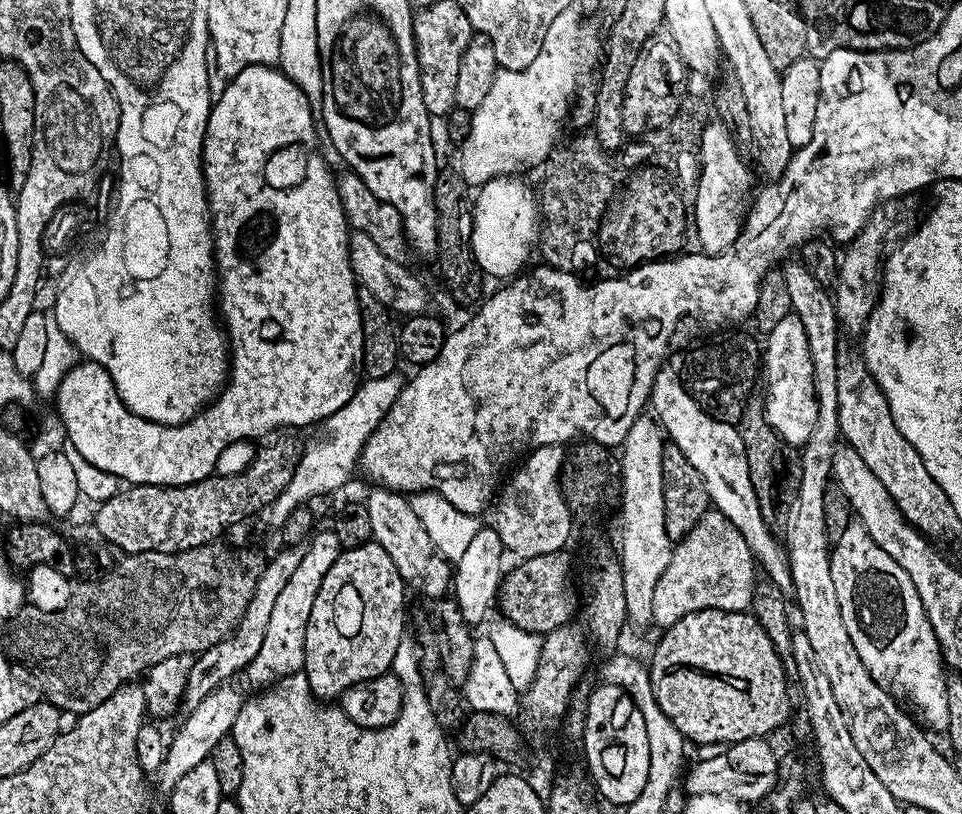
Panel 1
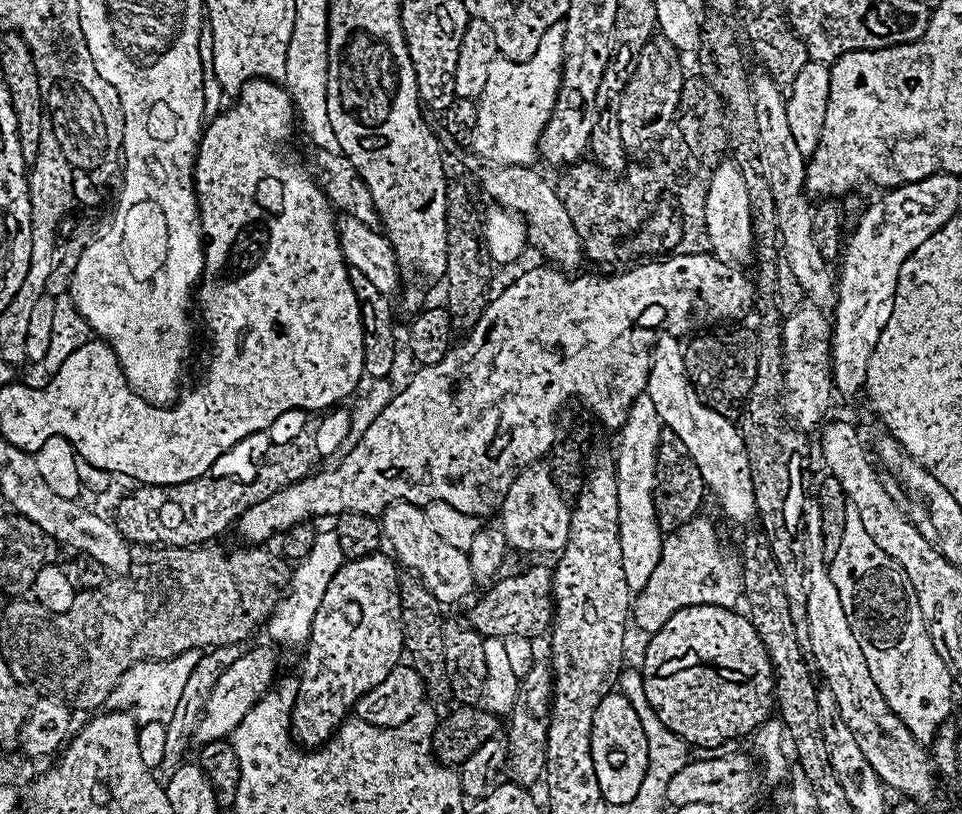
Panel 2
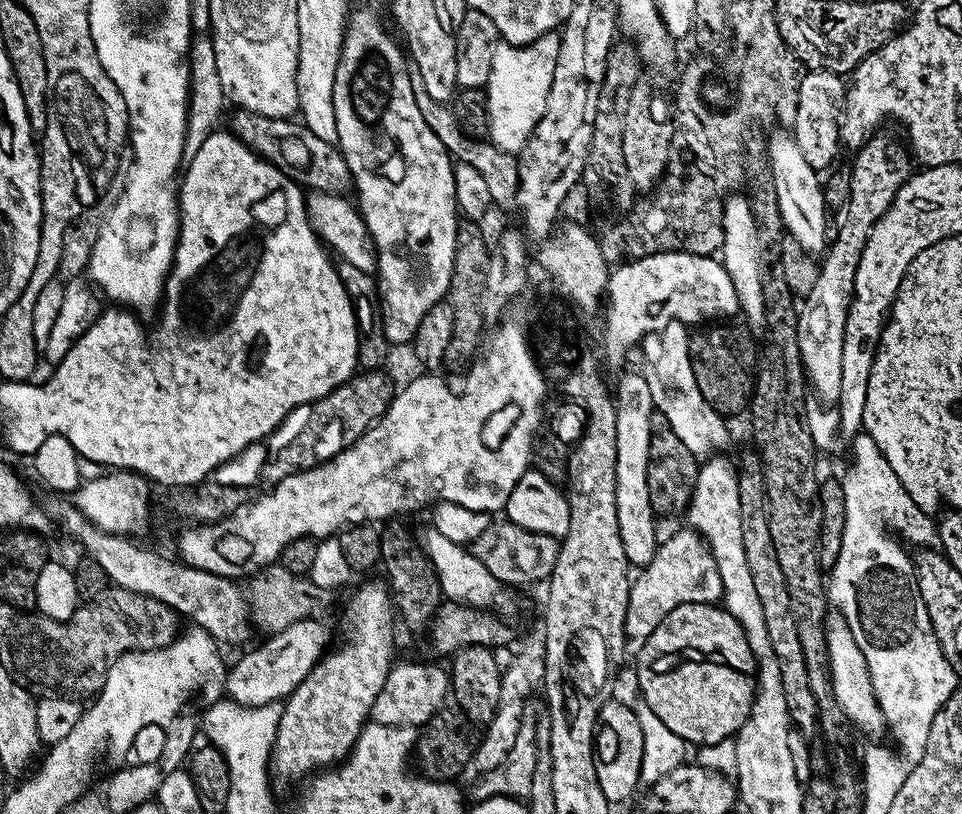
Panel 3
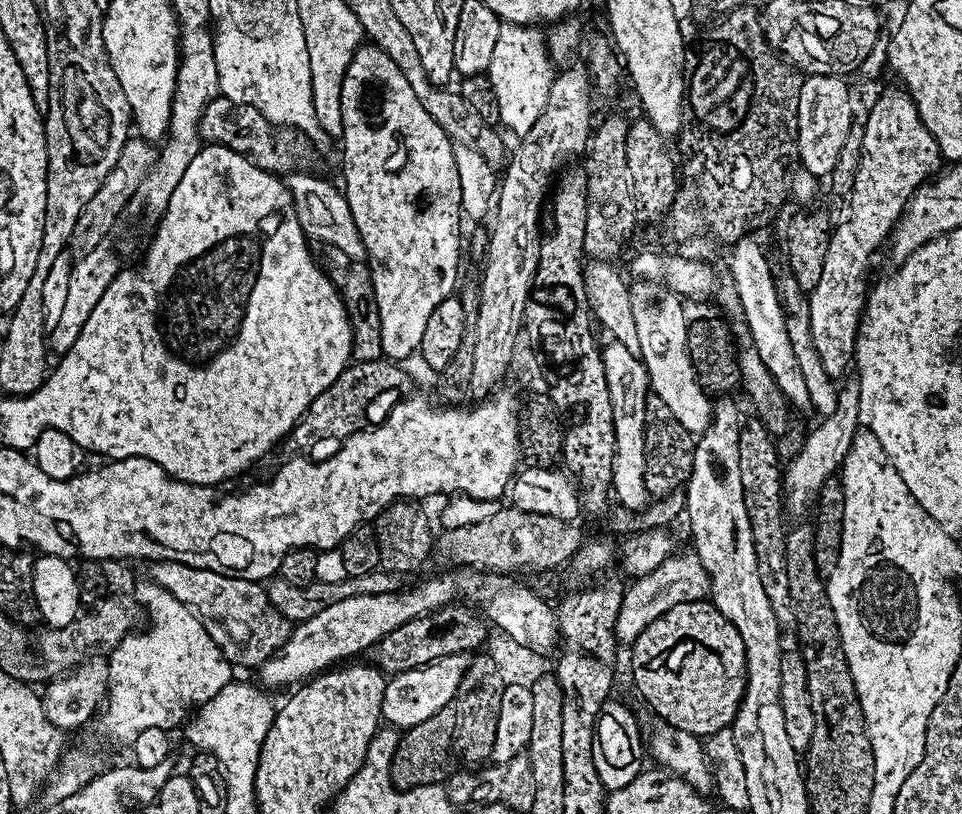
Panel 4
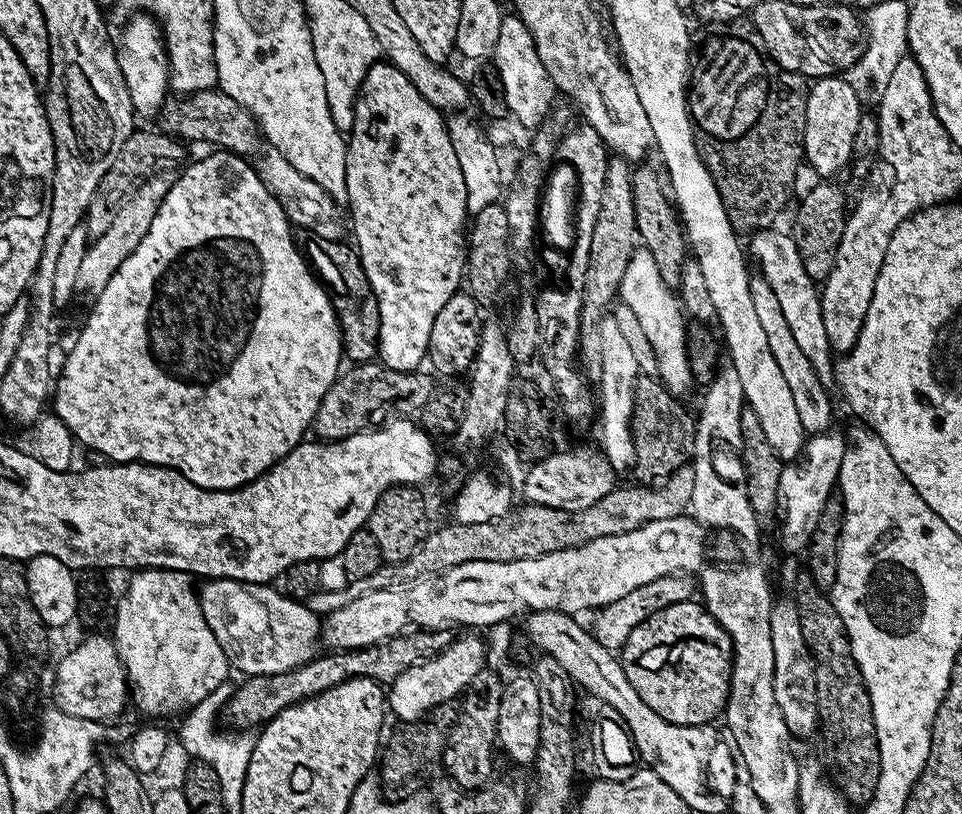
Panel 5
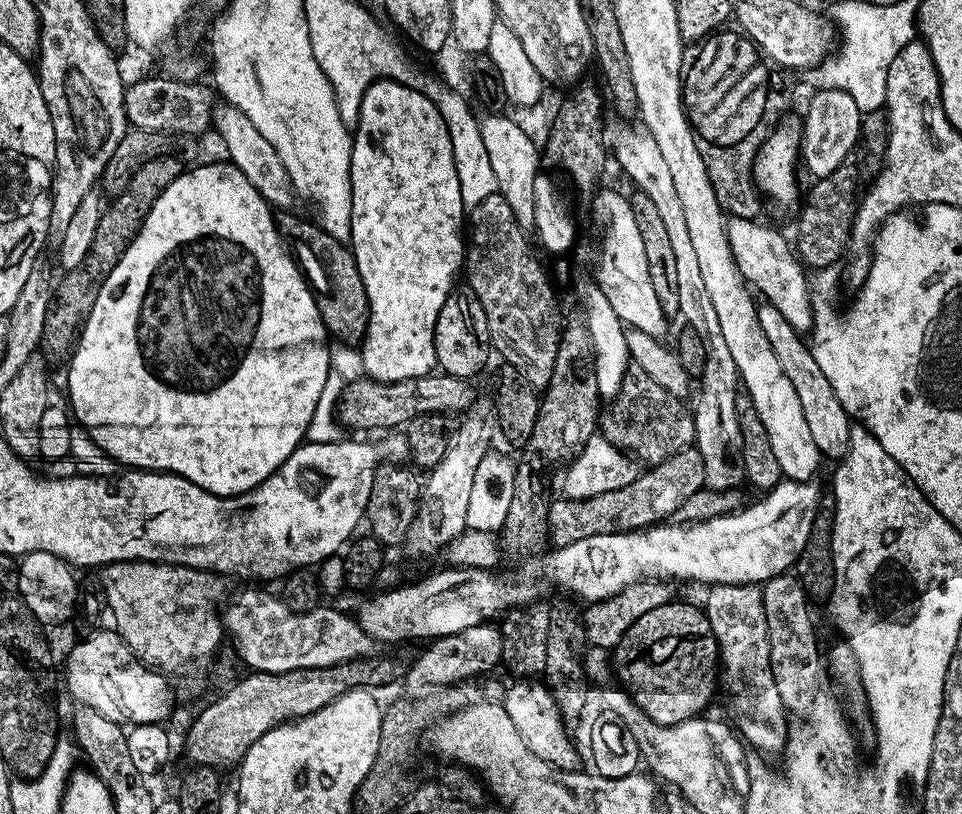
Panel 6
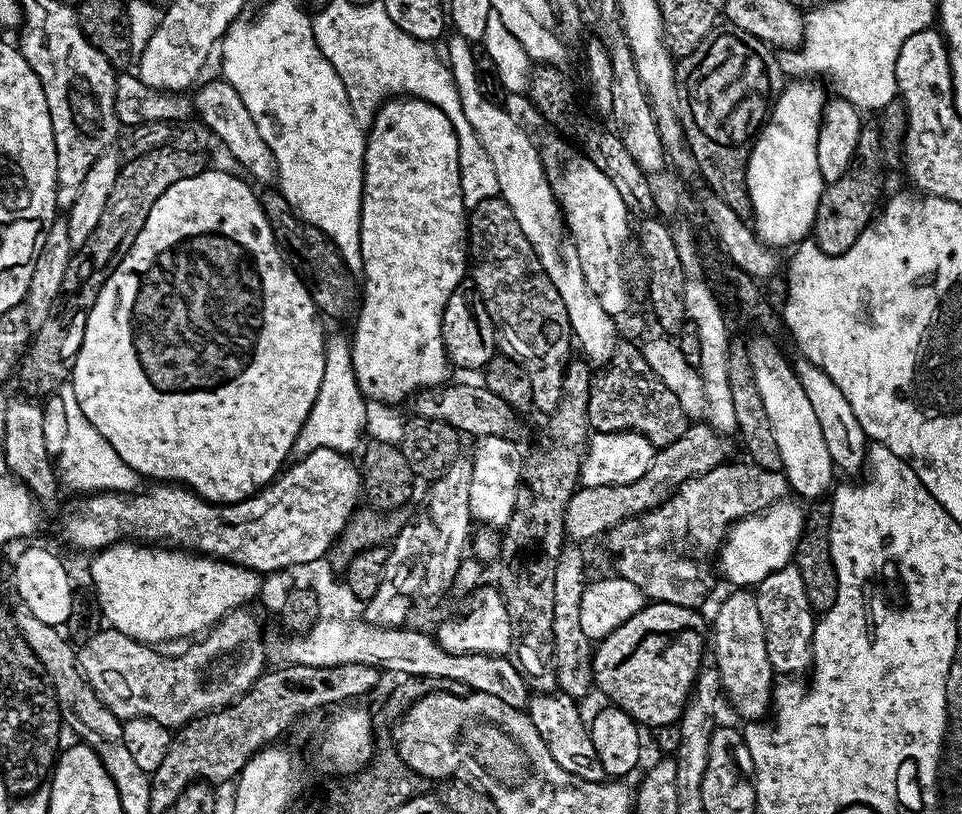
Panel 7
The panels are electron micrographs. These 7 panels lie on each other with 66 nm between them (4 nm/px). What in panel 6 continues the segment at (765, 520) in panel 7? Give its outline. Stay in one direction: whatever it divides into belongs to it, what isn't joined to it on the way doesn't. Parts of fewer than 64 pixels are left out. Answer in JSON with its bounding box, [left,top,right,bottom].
[544,479,822,602]

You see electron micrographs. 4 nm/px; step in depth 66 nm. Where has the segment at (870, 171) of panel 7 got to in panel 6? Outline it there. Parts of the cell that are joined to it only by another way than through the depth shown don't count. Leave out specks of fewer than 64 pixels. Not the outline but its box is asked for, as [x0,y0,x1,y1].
[794,162,860,269]

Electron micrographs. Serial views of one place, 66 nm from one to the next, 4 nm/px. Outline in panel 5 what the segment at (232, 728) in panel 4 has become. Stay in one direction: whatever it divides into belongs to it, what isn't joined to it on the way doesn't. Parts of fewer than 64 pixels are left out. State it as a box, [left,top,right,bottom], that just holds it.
[178,682,255,792]

